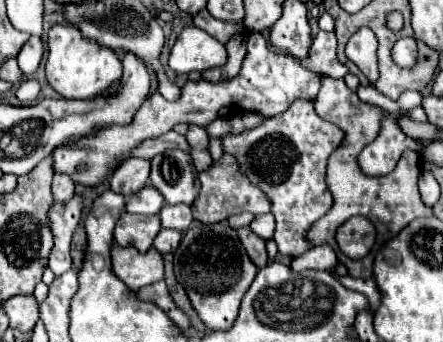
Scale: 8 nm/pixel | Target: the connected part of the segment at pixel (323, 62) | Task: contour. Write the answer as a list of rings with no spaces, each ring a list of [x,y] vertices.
[[[318,32],[318,36],[314,38],[314,44],[310,48],[310,54],[302,60],[302,66],[306,66],[308,70],[316,70],[322,76],[330,76],[330,78],[342,78],[348,74],[346,66],[342,62],[338,62],[336,58],[336,36],[334,32]]]

